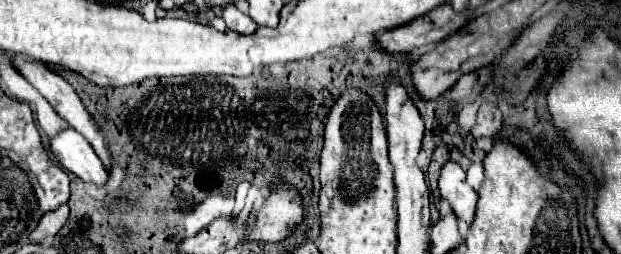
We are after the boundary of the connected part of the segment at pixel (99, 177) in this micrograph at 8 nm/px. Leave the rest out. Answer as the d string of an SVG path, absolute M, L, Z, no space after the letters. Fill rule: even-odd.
M67 128L51 140L51 152L67 172L73 172L83 182L103 186L109 178L101 158L95 154L89 142L83 136L79 136L73 128Z

